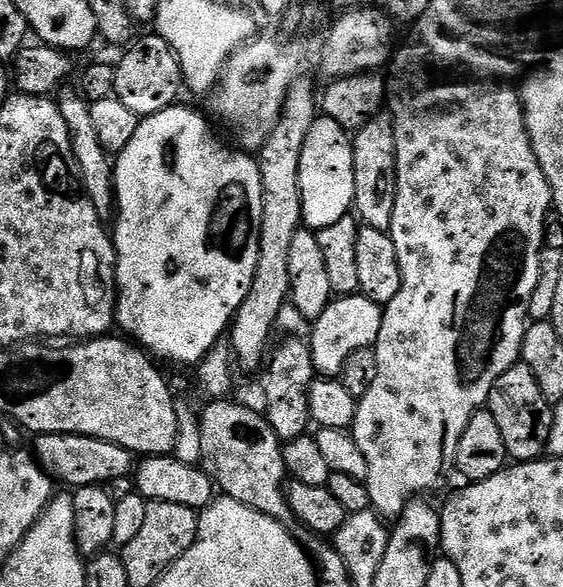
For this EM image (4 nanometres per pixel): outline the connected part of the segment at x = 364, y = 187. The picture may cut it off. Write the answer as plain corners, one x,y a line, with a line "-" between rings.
386,110
377,112
367,124
353,133
352,139
354,142
352,154
354,208
365,227
389,232
392,226
392,212
396,210
396,198
398,197
394,117

